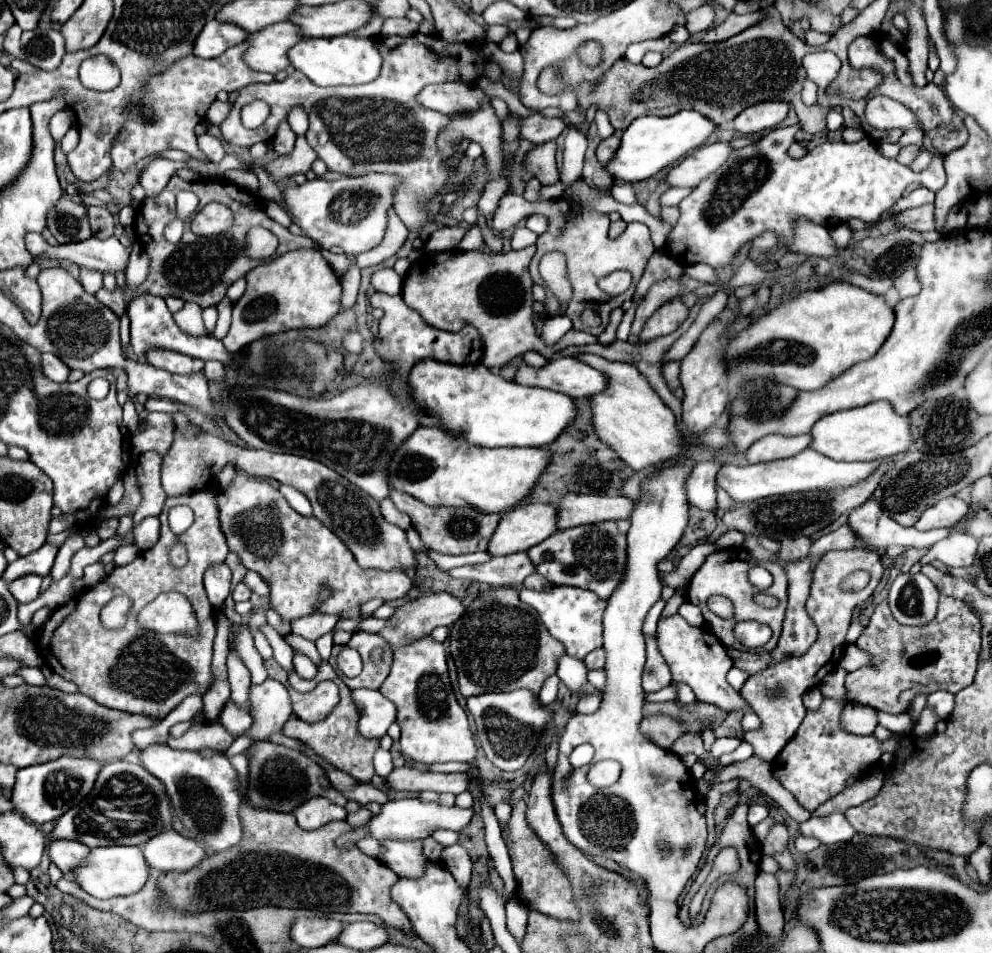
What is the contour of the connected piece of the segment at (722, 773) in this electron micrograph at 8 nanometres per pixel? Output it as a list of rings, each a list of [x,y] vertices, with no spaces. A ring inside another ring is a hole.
[[[749,758],[745,762],[737,762],[737,764],[729,764],[729,766],[723,766],[717,774],[719,782],[725,782],[725,780],[731,780],[731,778],[741,778],[741,780],[747,780],[753,788],[757,788],[759,792],[767,794],[769,798],[773,798],[795,822],[805,822],[811,812],[807,812],[803,806],[799,806],[797,798],[787,792],[771,774],[771,764],[761,760],[761,758]]]

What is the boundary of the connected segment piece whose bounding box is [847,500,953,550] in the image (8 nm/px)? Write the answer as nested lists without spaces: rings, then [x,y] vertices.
[[[867,500],[863,506],[855,508],[847,518],[849,528],[873,550],[885,550],[889,546],[911,546],[911,548],[931,548],[935,542],[947,538],[953,528],[919,532],[915,528],[905,528],[891,520],[875,500]]]

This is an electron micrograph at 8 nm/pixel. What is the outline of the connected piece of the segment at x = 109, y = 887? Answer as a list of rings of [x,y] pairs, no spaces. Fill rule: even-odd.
[[[109,846],[109,848],[91,850],[85,864],[81,864],[75,870],[75,874],[69,874],[67,878],[75,880],[83,890],[87,890],[95,898],[113,898],[113,896],[129,896],[139,892],[145,886],[149,872],[151,868],[147,866],[139,846]]]

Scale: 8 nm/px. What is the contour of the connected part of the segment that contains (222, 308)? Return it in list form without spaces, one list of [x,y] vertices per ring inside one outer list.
[[[225,297],[217,305],[218,320],[212,336],[218,340],[222,340],[229,331],[232,317],[232,307],[233,303],[227,297]]]

